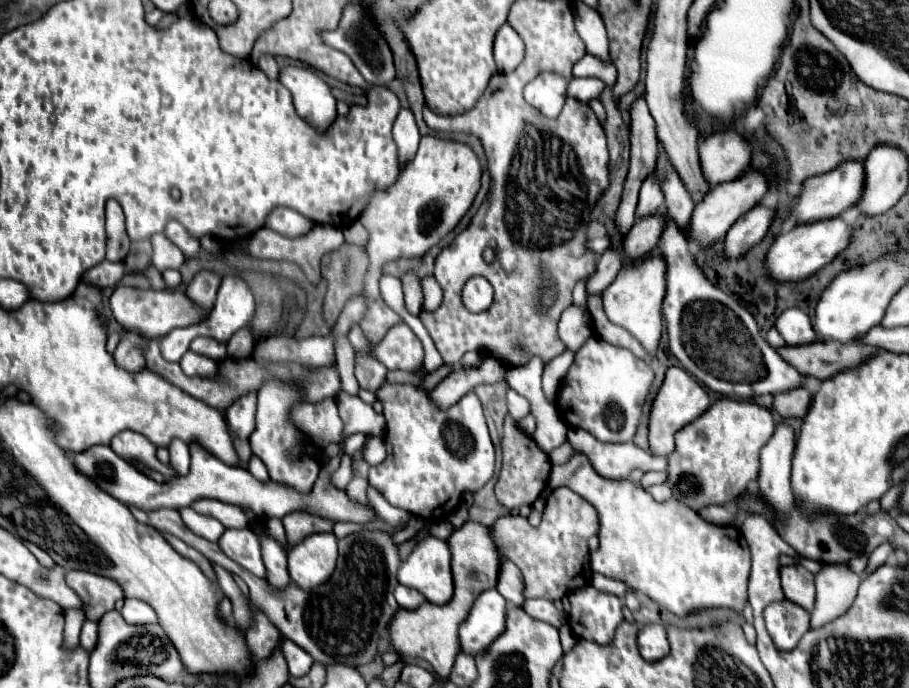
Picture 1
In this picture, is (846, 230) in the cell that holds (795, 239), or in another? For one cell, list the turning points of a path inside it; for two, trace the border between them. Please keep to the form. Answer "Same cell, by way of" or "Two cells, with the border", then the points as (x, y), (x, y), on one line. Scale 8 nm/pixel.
Same cell, by way of (820, 236)

